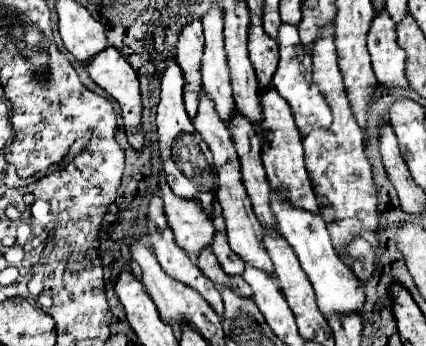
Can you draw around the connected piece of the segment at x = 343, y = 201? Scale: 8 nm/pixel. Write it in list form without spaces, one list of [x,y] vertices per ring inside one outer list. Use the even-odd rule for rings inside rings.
[[[328,22],[326,26],[318,28],[318,36],[312,44],[312,70],[314,70],[314,82],[326,102],[332,108],[334,122],[330,128],[316,128],[304,138],[304,154],[306,154],[306,170],[310,178],[314,180],[314,190],[318,196],[330,202],[330,212],[322,212],[326,224],[330,224],[330,236],[336,252],[350,264],[354,274],[360,280],[368,280],[376,266],[376,254],[374,246],[376,240],[376,190],[372,182],[372,168],[364,156],[364,136],[358,128],[358,122],[354,122],[354,112],[350,108],[346,86],[342,80],[342,72],[338,68],[338,54],[334,44],[334,22]]]

